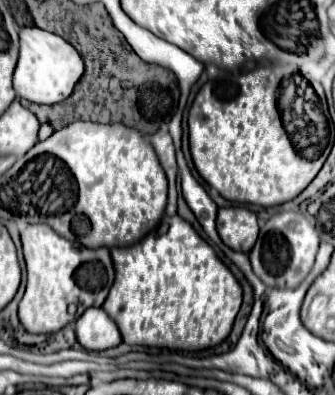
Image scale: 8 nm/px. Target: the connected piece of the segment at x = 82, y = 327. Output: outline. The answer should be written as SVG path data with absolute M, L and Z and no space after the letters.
M87 308L75 322L75 334L85 350L107 350L121 344L117 324L103 312L103 308Z

